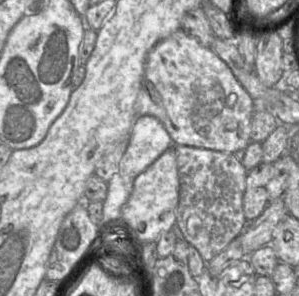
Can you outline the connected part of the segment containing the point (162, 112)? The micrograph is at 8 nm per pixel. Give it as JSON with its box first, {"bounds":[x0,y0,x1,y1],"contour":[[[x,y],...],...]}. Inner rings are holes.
{"bounds":[135,29,253,153],"contour":[[[178,29],[158,42],[146,58],[141,87],[135,102],[137,116],[150,115],[162,122],[175,145],[234,153],[251,142],[253,98],[235,78],[228,65],[210,48]]]}

